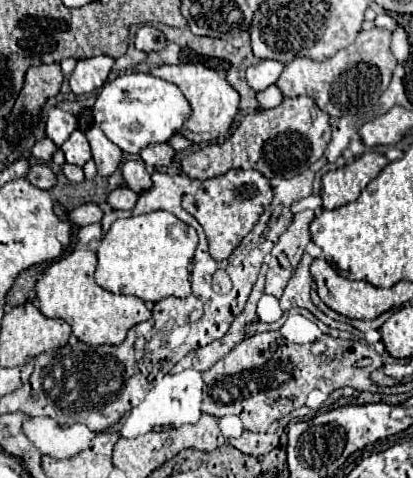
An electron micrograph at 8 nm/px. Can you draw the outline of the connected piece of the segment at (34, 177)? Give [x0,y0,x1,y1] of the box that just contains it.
[26,164,56,190]

